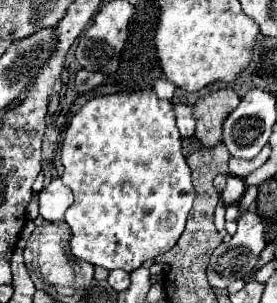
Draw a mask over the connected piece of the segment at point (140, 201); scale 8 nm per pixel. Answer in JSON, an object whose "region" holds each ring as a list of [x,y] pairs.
{"region":[[[147,88],[147,90],[137,90],[137,92],[115,92],[115,94],[105,94],[105,96],[95,96],[91,98],[85,106],[81,106],[75,116],[71,118],[67,130],[65,130],[65,138],[61,144],[61,162],[65,166],[63,172],[63,184],[69,186],[73,190],[75,202],[71,204],[71,208],[65,212],[65,222],[71,226],[71,254],[77,260],[85,260],[93,266],[101,266],[105,270],[115,270],[121,268],[125,272],[133,272],[137,270],[145,260],[153,260],[157,254],[163,254],[167,250],[171,250],[175,246],[175,242],[179,240],[179,236],[185,230],[185,220],[189,210],[193,208],[193,200],[195,200],[195,190],[193,190],[193,182],[191,182],[191,170],[185,164],[185,156],[183,156],[183,148],[181,148],[181,136],[179,130],[175,126],[175,112],[173,112],[173,102],[171,100],[161,100],[157,98],[157,94]]]}

